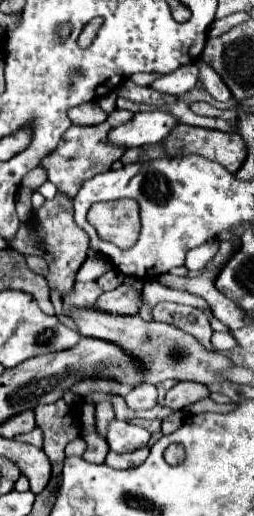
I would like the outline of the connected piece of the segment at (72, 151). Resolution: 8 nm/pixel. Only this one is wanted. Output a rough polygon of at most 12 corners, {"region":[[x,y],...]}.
{"region":[[115,109],[95,127],[69,127],[39,167],[59,193],[75,197],[81,183],[109,171],[123,147],[111,129],[129,123]]}

